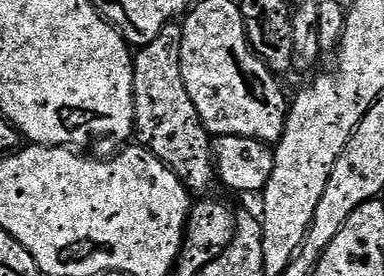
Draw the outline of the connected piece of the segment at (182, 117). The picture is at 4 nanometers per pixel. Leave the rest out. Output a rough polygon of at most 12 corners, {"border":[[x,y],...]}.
{"border":[[182,27],[134,53],[138,143],[192,193],[213,137],[181,78]]}

